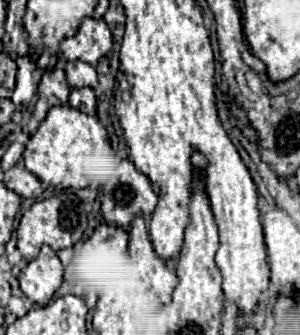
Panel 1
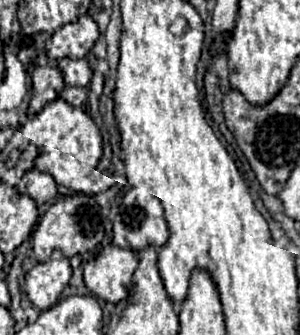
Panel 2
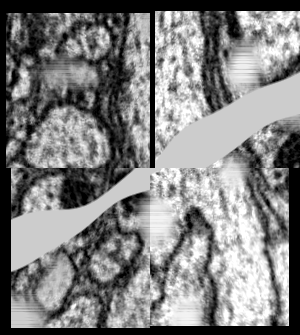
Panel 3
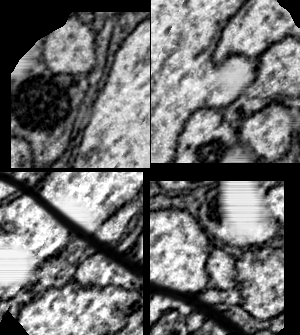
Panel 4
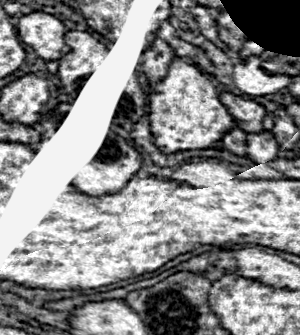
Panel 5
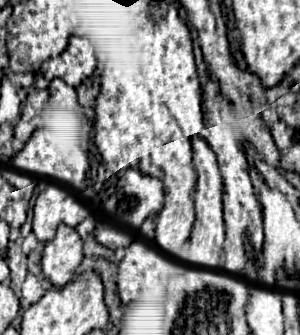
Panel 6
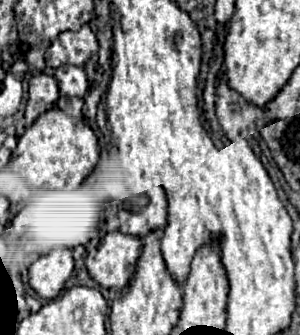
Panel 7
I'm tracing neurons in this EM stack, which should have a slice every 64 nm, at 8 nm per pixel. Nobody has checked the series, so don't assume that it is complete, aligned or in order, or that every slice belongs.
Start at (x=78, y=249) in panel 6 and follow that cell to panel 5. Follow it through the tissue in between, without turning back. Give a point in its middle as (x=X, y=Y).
(x=42, y=32)

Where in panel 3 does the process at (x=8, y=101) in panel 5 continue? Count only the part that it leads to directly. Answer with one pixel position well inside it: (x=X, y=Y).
(x=115, y=253)

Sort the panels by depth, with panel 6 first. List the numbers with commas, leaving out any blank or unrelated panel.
6, 1, 3, 7, 2, 4, 5

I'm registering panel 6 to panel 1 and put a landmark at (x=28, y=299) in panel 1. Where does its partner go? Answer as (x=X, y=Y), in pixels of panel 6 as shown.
(x=44, y=282)

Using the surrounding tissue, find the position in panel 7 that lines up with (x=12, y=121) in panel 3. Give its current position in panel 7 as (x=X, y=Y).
(x=0, y=131)

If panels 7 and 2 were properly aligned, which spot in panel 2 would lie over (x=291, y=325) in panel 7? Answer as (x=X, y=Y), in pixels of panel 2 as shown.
(x=289, y=334)

